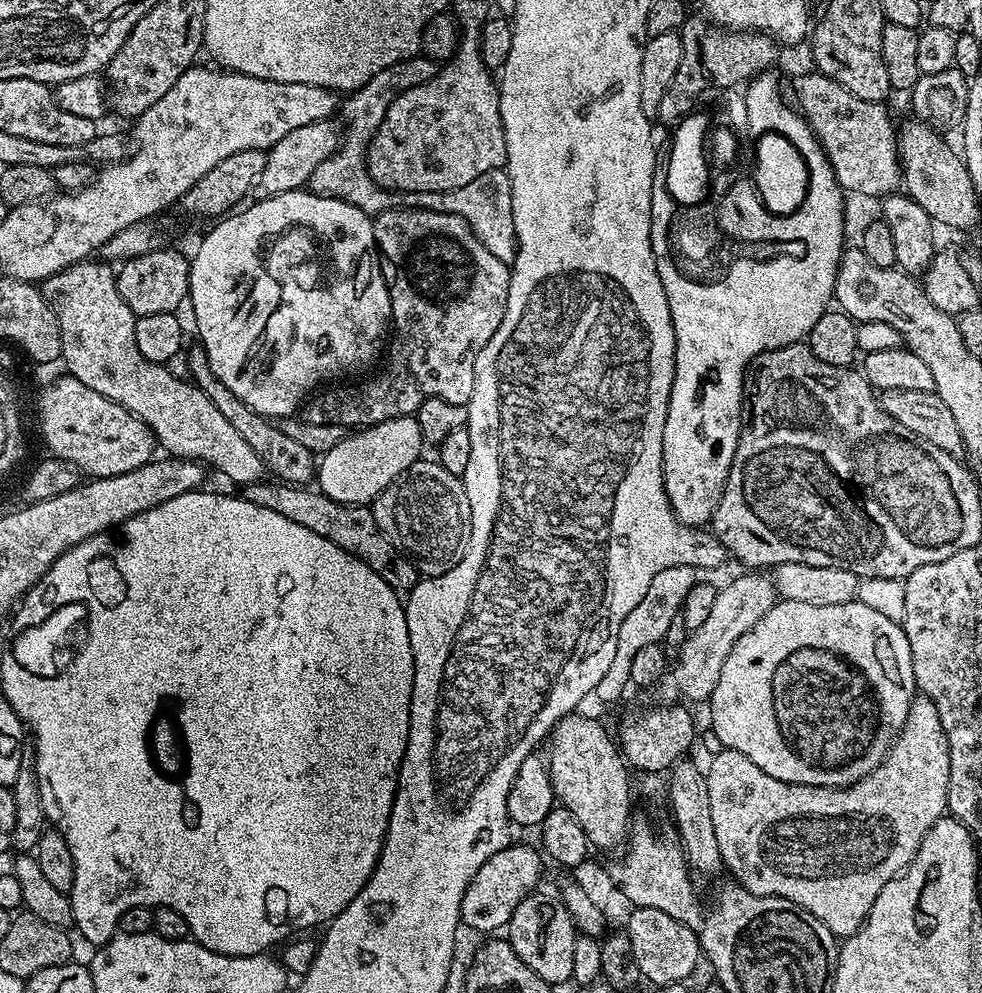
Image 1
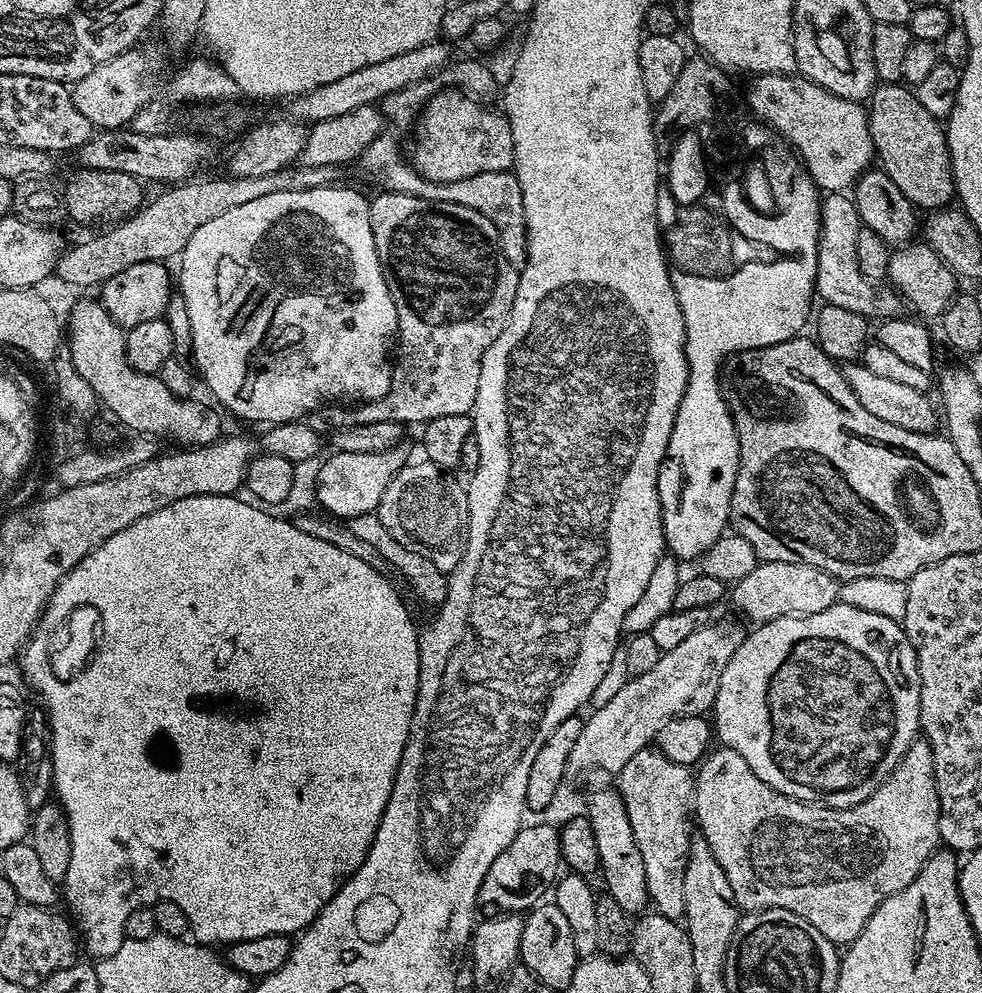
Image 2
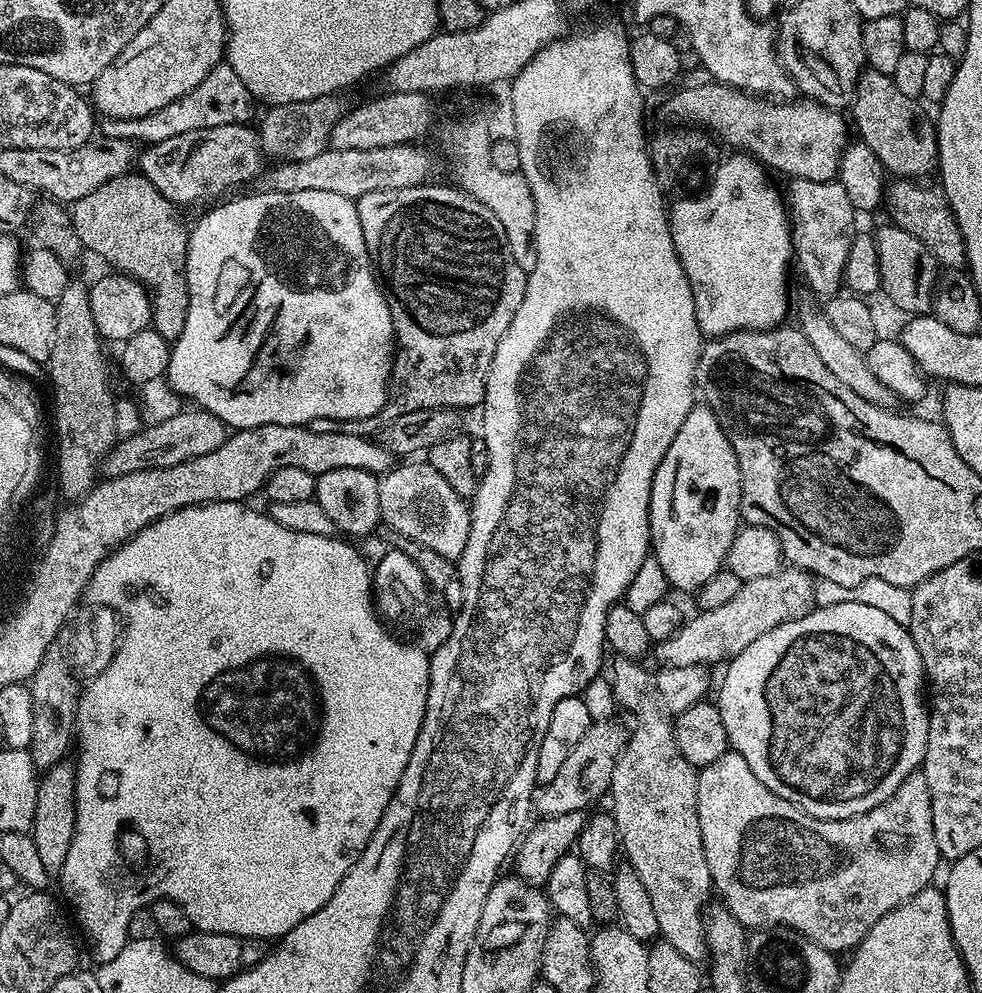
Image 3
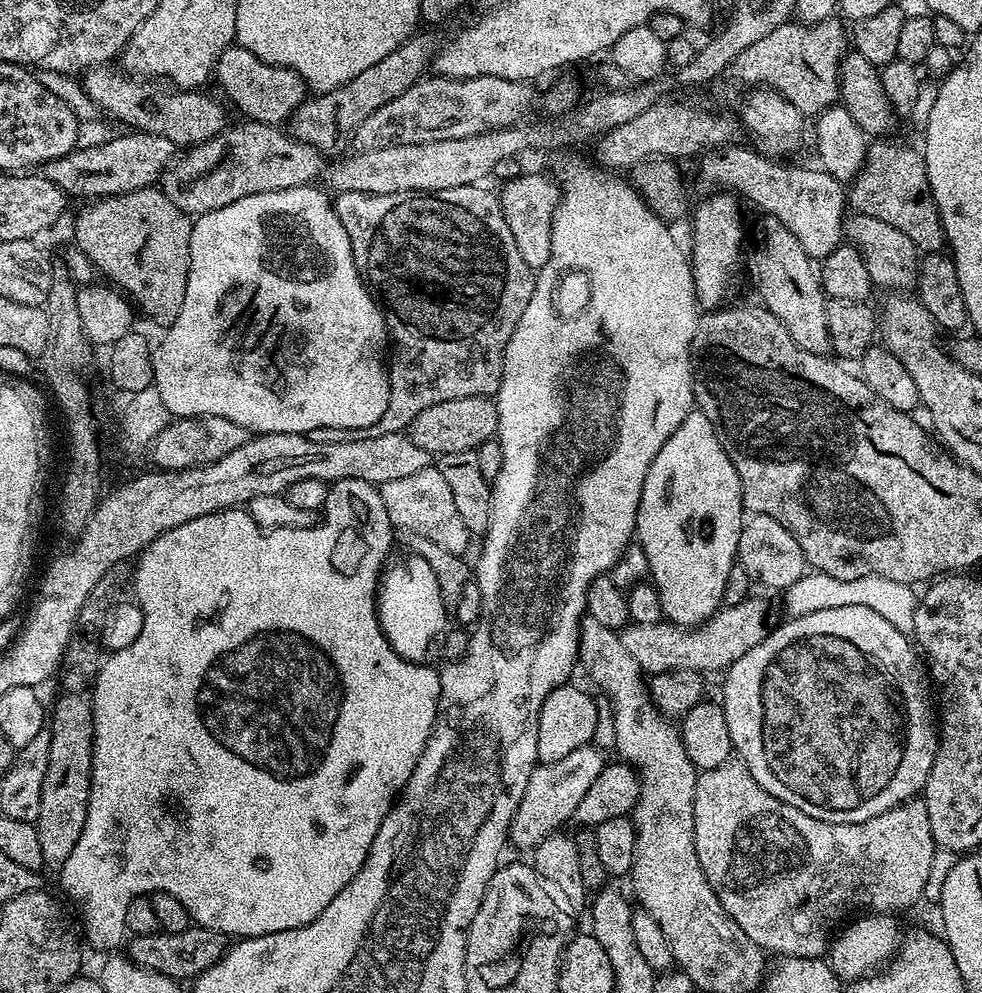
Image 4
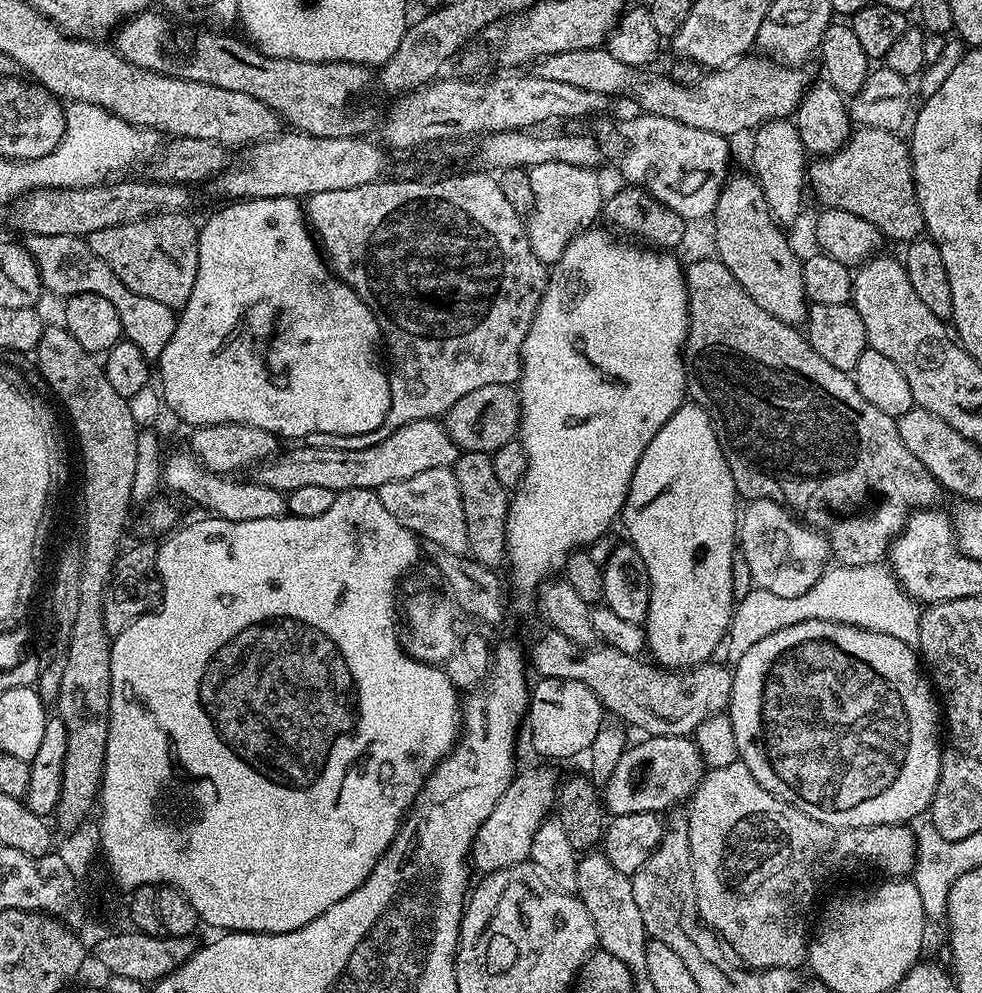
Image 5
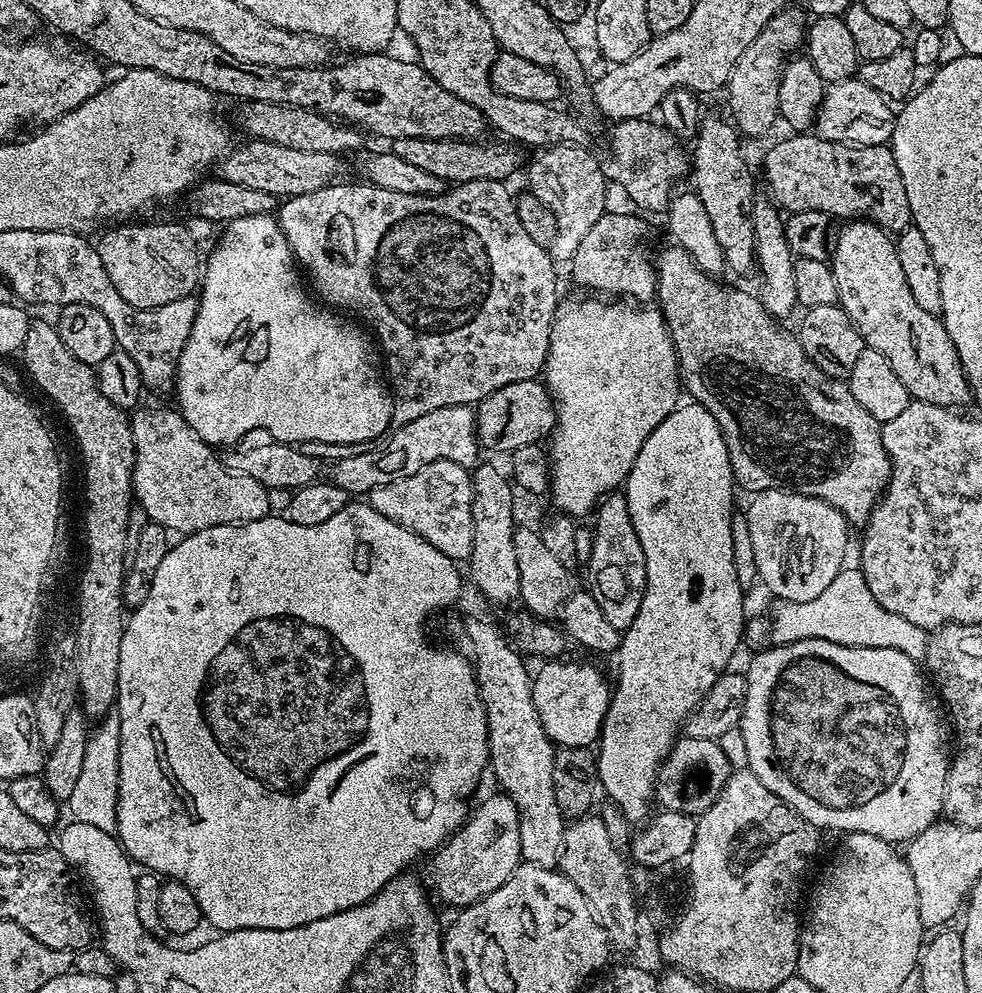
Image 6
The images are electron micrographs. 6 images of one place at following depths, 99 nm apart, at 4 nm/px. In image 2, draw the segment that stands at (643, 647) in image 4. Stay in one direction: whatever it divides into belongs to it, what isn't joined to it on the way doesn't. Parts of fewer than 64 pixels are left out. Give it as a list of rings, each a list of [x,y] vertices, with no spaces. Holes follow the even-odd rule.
[[[794,562],[757,563],[746,578],[735,581],[730,588],[732,604],[753,625],[759,626],[783,616],[809,616],[826,610],[840,599],[841,581],[824,568]]]

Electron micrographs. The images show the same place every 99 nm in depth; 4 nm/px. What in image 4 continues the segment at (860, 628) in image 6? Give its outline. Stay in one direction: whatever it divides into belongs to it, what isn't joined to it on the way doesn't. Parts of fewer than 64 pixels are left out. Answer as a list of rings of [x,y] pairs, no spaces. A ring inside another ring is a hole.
[[[815,570],[805,571],[798,582],[783,589],[784,608],[789,617],[814,614],[814,610],[834,610],[834,606],[866,606],[866,610],[874,610],[874,614],[882,614],[894,630],[905,634],[914,633],[914,614],[918,603],[917,589],[911,584],[894,582],[890,578],[881,576],[867,576],[866,578],[830,578],[830,574]]]

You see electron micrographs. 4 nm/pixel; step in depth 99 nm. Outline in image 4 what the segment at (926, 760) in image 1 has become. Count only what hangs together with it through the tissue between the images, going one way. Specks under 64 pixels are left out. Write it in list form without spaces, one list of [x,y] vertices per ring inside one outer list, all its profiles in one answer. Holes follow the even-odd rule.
[[[733,758],[722,762],[722,766],[714,766],[714,770],[700,772],[696,777],[694,786],[694,850],[698,850],[698,862],[702,864],[702,870],[726,914],[738,922],[738,926],[758,947],[765,953],[776,952],[777,957],[793,956],[794,958],[810,958],[815,960],[823,957],[830,947],[830,937],[837,931],[836,923],[843,916],[851,917],[856,913],[864,914],[900,914],[903,908],[916,904],[924,896],[926,878],[930,878],[930,862],[934,862],[934,854],[938,851],[934,838],[930,834],[930,814],[926,814],[926,806],[923,799],[913,798],[904,804],[894,806],[866,822],[854,822],[853,824],[835,824],[834,822],[822,822],[818,818],[810,818],[810,814],[802,814],[794,806],[774,798],[748,772],[748,767],[743,760]]]

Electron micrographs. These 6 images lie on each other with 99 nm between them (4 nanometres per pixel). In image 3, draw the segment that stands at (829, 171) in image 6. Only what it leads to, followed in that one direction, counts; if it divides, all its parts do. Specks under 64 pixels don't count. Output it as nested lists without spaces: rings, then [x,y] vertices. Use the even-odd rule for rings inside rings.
[[[896,178],[886,188],[886,209],[891,223],[897,224],[906,234],[914,234],[926,250],[935,258],[937,265],[945,269],[965,267],[964,239],[962,230],[958,230],[958,222],[954,218],[954,210],[944,197],[944,189],[935,183],[921,182],[919,179]]]

